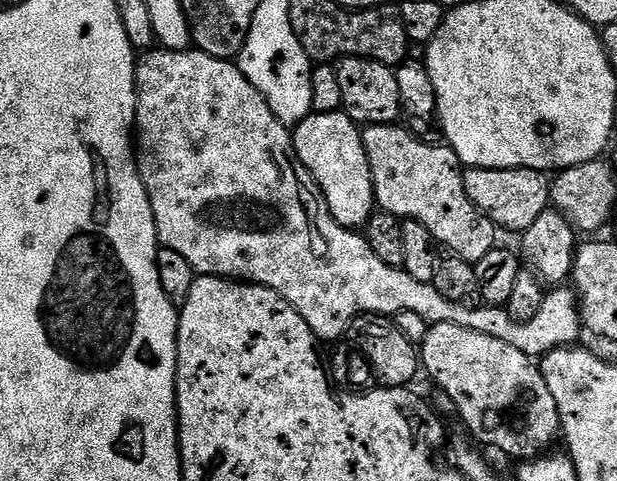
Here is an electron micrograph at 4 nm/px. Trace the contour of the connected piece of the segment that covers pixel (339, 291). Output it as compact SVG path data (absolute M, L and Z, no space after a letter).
M156 48L145 53L136 64L134 153L142 184L146 184L150 196L150 208L154 208L161 247L178 252L178 256L195 268L197 275L239 280L278 292L310 324L317 339L325 338L328 342L343 339L349 324L360 314L394 316L403 310L418 312L429 324L449 322L494 336L533 360L562 346L573 345L582 334L575 289L556 288L545 293L538 316L519 323L510 317L507 309L480 304L477 310L471 310L464 302L446 300L431 282L414 280L404 269L382 264L363 233L347 230L330 216L318 184L296 159L289 127L272 115L262 92L246 80L235 61L212 58L195 48Z

